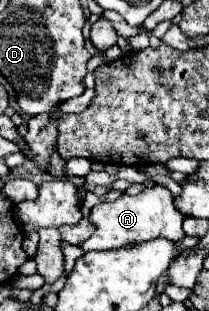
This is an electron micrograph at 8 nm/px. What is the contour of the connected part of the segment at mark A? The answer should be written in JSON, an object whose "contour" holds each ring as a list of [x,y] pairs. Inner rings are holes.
{"contour":[[[164,185],[146,187],[142,193],[138,193],[134,197],[124,193],[116,201],[98,203],[96,207],[92,207],[90,223],[96,227],[96,231],[80,247],[88,253],[88,251],[118,249],[118,247],[148,241],[148,239],[154,239],[154,237],[166,237],[170,241],[182,241],[182,237],[184,237],[182,219],[184,219],[184,215],[180,215],[176,211],[174,197]]]}

